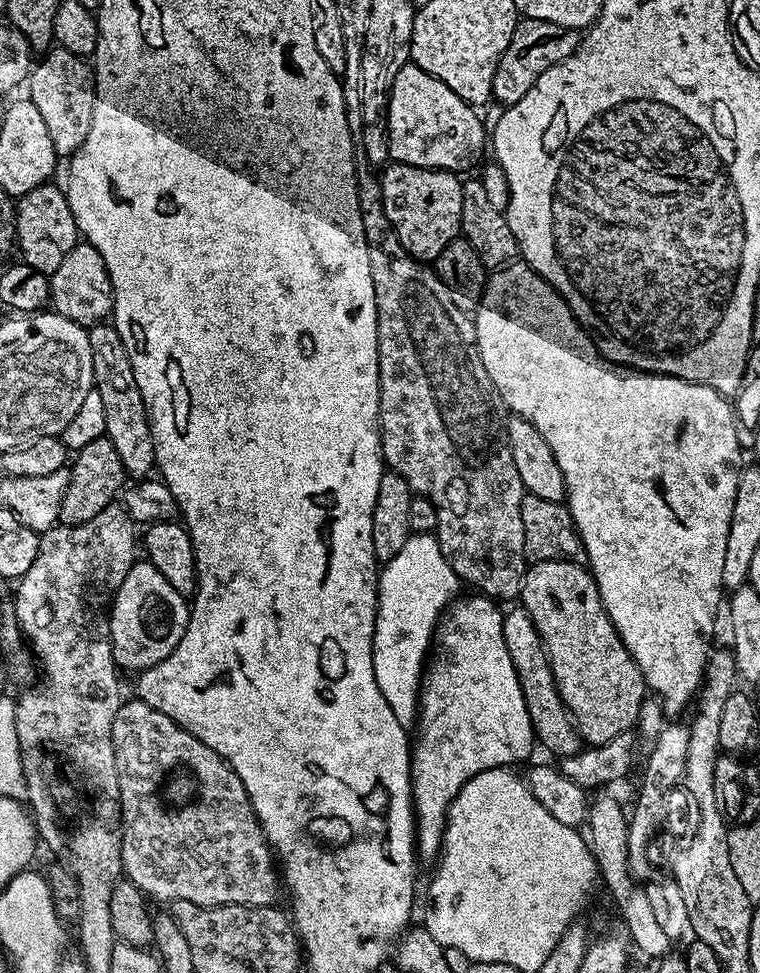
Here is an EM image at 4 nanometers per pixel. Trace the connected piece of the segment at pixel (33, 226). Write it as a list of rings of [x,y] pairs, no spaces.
[[[49,182],[30,190],[30,194],[19,197],[15,201],[16,209],[16,238],[18,252],[22,255],[23,263],[34,266],[34,270],[51,274],[62,266],[66,254],[78,243],[78,233],[74,214],[70,210],[68,193],[56,182]]]

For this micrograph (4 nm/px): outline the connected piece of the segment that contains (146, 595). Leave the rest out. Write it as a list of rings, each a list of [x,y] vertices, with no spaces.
[[[137,559],[130,566],[126,578],[122,578],[122,586],[118,586],[112,598],[108,613],[112,653],[117,669],[129,668],[132,674],[139,674],[145,668],[154,666],[165,660],[178,646],[182,634],[188,625],[190,611],[189,601],[158,570],[149,564],[147,559]]]

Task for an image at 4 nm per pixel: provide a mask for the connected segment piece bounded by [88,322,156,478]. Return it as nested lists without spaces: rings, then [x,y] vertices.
[[[112,322],[92,325],[88,329],[88,337],[92,383],[94,390],[102,394],[102,407],[106,413],[104,435],[114,442],[114,450],[118,450],[118,458],[122,458],[122,466],[129,477],[147,477],[151,473],[148,471],[156,468],[156,447],[146,402],[142,402],[142,390],[138,390],[138,382],[134,382],[134,370],[126,346],[122,346],[122,338]]]

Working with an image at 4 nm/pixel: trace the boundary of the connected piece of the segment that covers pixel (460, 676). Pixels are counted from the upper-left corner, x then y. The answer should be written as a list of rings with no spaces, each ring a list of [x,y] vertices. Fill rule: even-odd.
[[[483,594],[471,595],[461,595],[441,616],[434,636],[434,655],[427,661],[420,681],[415,740],[410,751],[412,810],[416,814],[416,847],[421,857],[435,857],[443,849],[448,808],[465,782],[491,768],[508,768],[522,763],[531,754],[532,744],[534,748],[537,743],[536,731],[530,722],[530,710],[526,710],[526,698],[522,694],[514,662],[510,662],[510,650],[506,650],[501,605]]]

